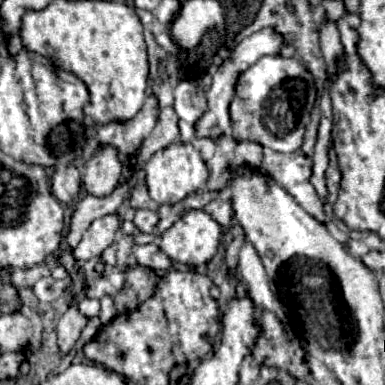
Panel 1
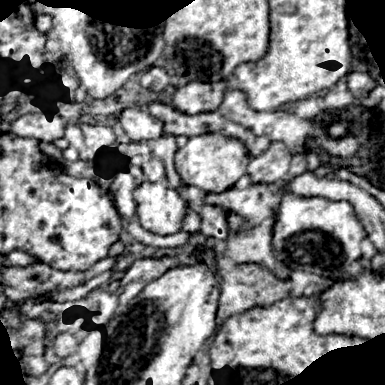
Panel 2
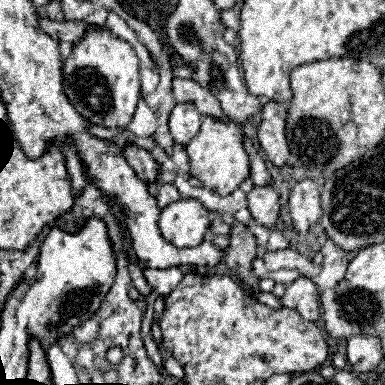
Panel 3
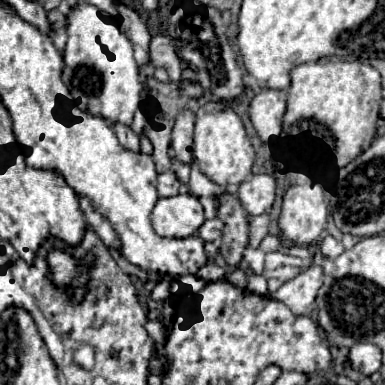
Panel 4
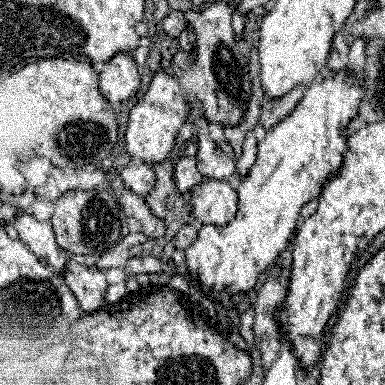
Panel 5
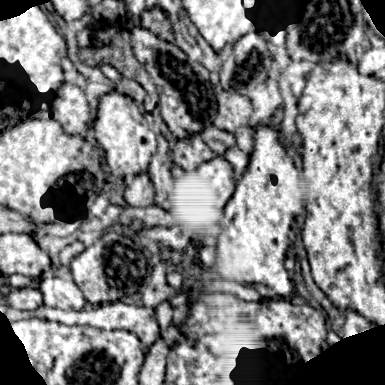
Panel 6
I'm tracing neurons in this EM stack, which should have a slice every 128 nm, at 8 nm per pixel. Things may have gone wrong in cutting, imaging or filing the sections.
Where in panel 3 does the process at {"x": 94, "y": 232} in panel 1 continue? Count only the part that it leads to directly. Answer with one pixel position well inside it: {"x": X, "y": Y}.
{"x": 263, "y": 205}

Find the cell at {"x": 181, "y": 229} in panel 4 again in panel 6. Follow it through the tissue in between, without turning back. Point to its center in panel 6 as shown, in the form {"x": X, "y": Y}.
{"x": 216, "y": 176}

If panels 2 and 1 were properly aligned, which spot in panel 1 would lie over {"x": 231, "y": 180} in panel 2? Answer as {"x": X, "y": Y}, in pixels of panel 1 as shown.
{"x": 195, "y": 152}

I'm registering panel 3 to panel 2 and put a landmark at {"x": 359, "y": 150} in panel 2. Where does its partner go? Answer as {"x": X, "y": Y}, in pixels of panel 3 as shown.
{"x": 171, "y": 22}

